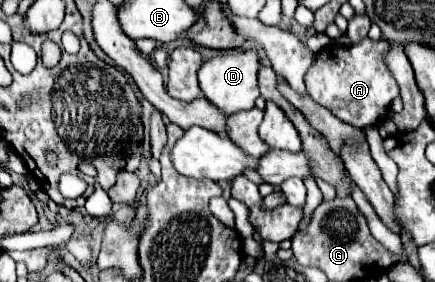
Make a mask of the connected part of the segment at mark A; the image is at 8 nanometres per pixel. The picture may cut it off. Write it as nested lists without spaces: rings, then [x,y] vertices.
[[[363,38],[353,46],[331,44],[323,48],[315,56],[311,70],[305,74],[309,96],[317,104],[331,110],[333,116],[355,128],[363,130],[369,124],[381,124],[389,114],[391,102],[399,96],[399,86],[385,64],[387,52],[389,44],[385,40],[373,42],[371,38]]]

